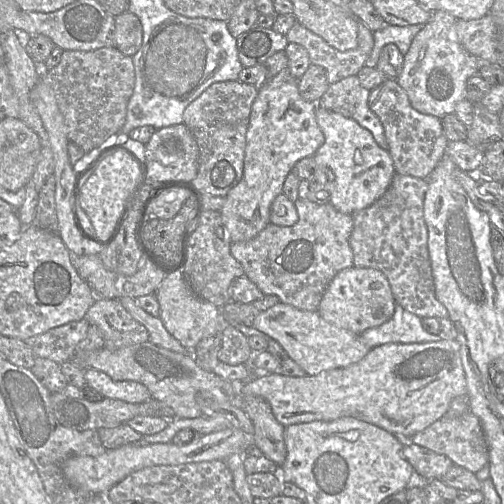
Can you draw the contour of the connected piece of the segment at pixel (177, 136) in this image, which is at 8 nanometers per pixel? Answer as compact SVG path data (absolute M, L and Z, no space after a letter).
M184 123L160 128L155 131L146 144L145 161L151 181L157 183L166 181L191 182L198 174L199 147L193 134Z

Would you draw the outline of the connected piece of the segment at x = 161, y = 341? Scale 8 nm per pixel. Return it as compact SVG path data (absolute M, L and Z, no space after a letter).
M122 297L118 300L127 312L147 329L150 342L177 353L187 354L188 350L167 331L159 317L147 313L133 298Z

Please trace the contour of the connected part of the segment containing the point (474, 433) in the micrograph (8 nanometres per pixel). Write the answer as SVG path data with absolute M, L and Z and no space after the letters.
M468 411L459 417L441 417L423 431L401 440L402 445L412 443L436 454L449 458L455 466L462 467L473 474L489 465L486 438L479 419Z

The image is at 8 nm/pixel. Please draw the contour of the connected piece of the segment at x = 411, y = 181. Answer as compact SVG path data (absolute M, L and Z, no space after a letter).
M396 173L386 192L372 205L352 215L354 225L350 236L355 267L380 270L387 278L397 304L420 318L448 318L447 309L437 300L428 252L428 231L424 220L424 199L427 179Z

